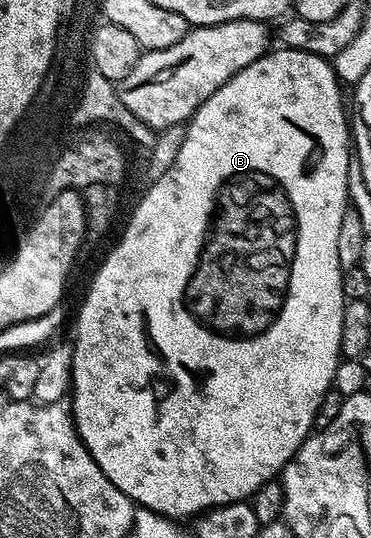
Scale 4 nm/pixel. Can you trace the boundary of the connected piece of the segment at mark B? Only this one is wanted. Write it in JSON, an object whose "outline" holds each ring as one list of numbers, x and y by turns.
{"outline":[[283,46,269,51,262,58,258,58,246,70,234,74,230,82,226,82,202,106,192,115,191,120,187,121,182,150,178,150,178,158,170,170,161,180,153,180,147,186,148,193,140,200,140,205,132,212,132,217,128,220,128,225,124,228,124,233,120,236,120,241,112,248,112,253,100,264,100,269,96,272,96,277,92,280,92,285,88,288,88,293,84,296,84,305,80,308,80,317,76,320,76,340,74,339,72,378,70,389,70,411,72,420,76,424,76,433,80,435,80,440,86,446,86,450,94,458,94,462,110,478,122,494,126,494,132,500,133,505,141,508,149,508,152,512,157,512,160,516,166,516,173,522,183,522,182,520,195,518,201,512,208,511,209,508,217,508,223,504,233,504,235,500,247,501,267,480,275,480,283,473,284,467,290,462,292,455,303,446,313,431,318,406,322,402,324,393,333,387,335,378,335,368,341,362,342,355,339,348,339,338,342,336,343,310,346,303,344,296,344,280,342,269,338,262,337,239,338,230,341,227,343,214,350,208,347,192,347,164,350,157,350,116,344,112,344,96,340,80,336,76,336,71,325,57,318,54,310,54,302,50,290,50]]}

